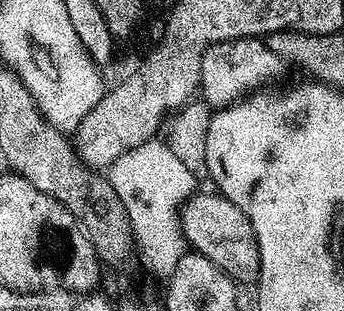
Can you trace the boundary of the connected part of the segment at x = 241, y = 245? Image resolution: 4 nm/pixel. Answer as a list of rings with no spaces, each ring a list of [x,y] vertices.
[[[214,191],[209,192],[199,192],[183,206],[182,230],[189,248],[195,253],[205,255],[217,269],[228,274],[230,280],[239,286],[257,286],[262,256],[258,246],[258,236],[248,215],[244,215],[244,211],[240,211],[240,207],[236,207],[236,203],[232,203],[227,197]]]

